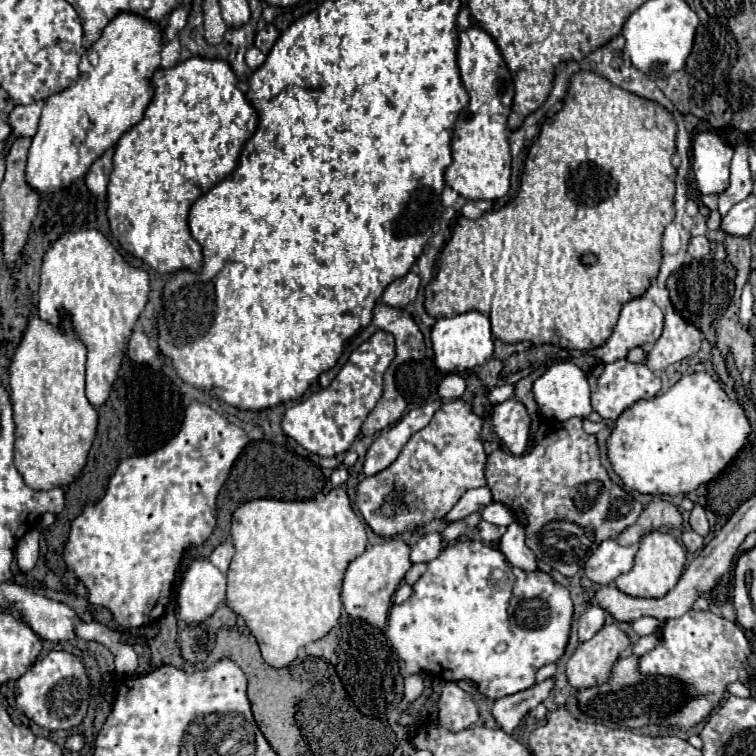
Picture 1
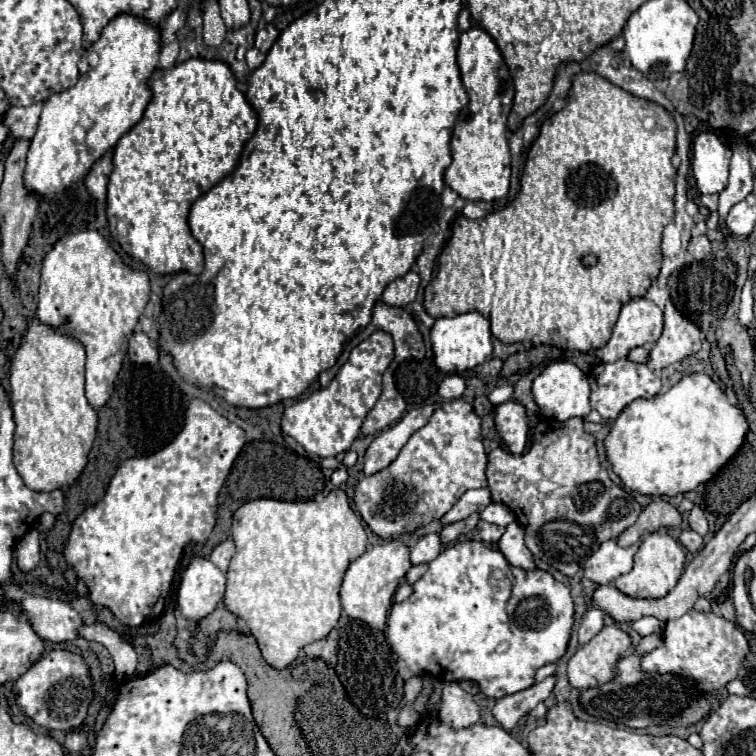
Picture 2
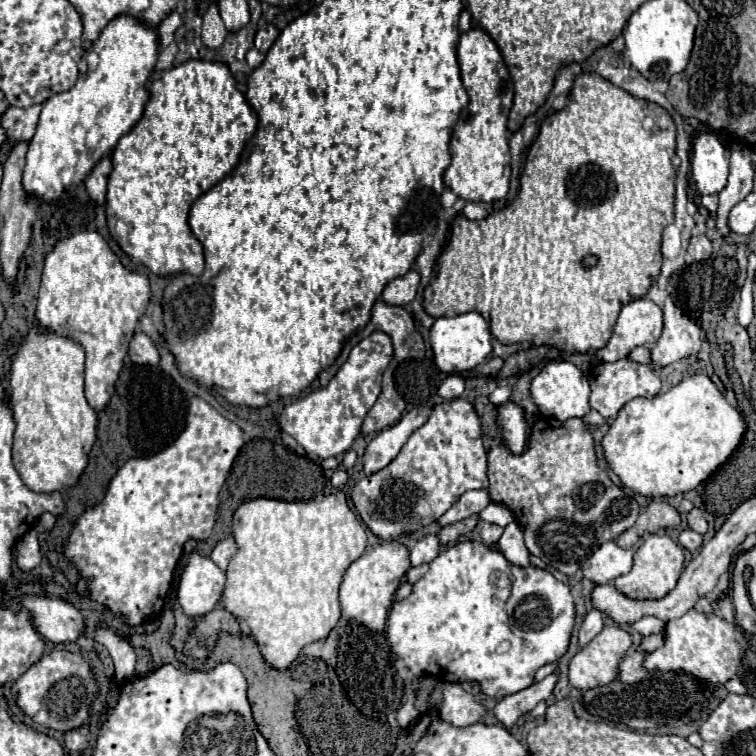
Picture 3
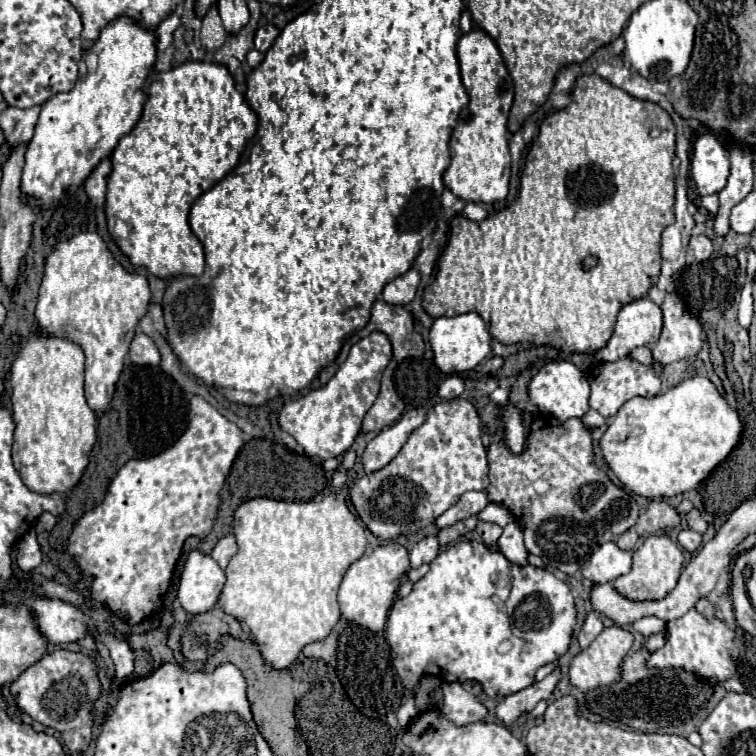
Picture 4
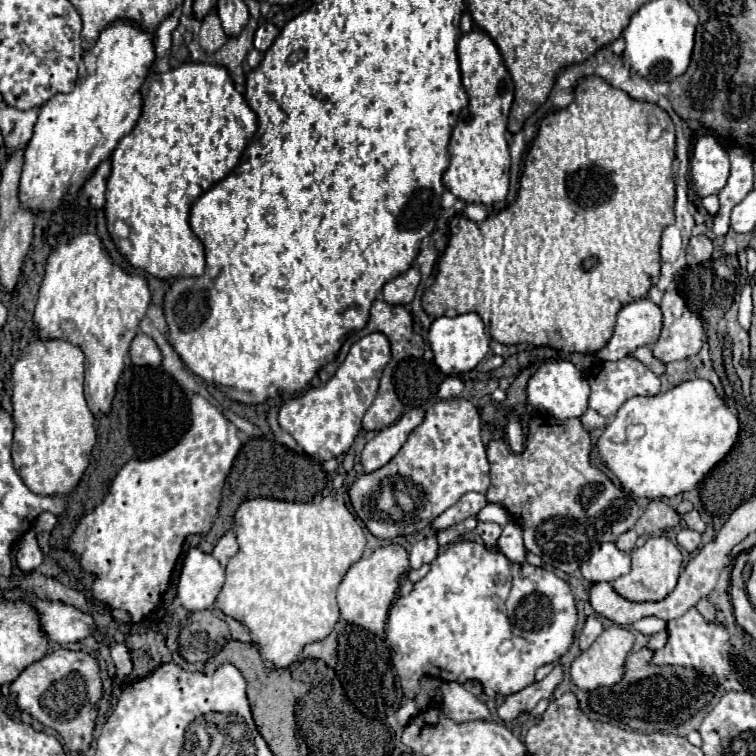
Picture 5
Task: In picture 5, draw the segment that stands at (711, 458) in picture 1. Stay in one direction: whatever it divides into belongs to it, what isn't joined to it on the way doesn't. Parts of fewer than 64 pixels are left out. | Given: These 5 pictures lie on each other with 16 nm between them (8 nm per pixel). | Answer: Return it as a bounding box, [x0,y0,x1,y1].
[596,380,740,498]

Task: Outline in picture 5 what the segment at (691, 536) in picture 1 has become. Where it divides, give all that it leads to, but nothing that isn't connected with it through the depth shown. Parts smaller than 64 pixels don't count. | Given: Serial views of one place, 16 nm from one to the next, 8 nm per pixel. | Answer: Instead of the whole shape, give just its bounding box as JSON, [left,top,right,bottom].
[676,528,700,552]

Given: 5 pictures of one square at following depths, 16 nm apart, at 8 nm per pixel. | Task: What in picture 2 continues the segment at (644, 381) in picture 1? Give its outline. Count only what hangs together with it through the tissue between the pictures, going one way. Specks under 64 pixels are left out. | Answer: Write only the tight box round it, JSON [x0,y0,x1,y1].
[588,358,660,420]

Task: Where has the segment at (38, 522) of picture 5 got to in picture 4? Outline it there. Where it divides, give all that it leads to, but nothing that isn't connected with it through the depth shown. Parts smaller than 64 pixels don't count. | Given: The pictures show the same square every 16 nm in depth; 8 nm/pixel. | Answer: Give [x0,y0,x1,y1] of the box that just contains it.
[34,512,57,533]

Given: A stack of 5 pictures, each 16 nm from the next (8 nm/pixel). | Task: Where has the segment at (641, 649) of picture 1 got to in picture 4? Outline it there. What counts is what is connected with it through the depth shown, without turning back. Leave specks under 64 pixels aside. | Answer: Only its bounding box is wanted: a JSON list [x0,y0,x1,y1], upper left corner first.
[643,631,666,652]

